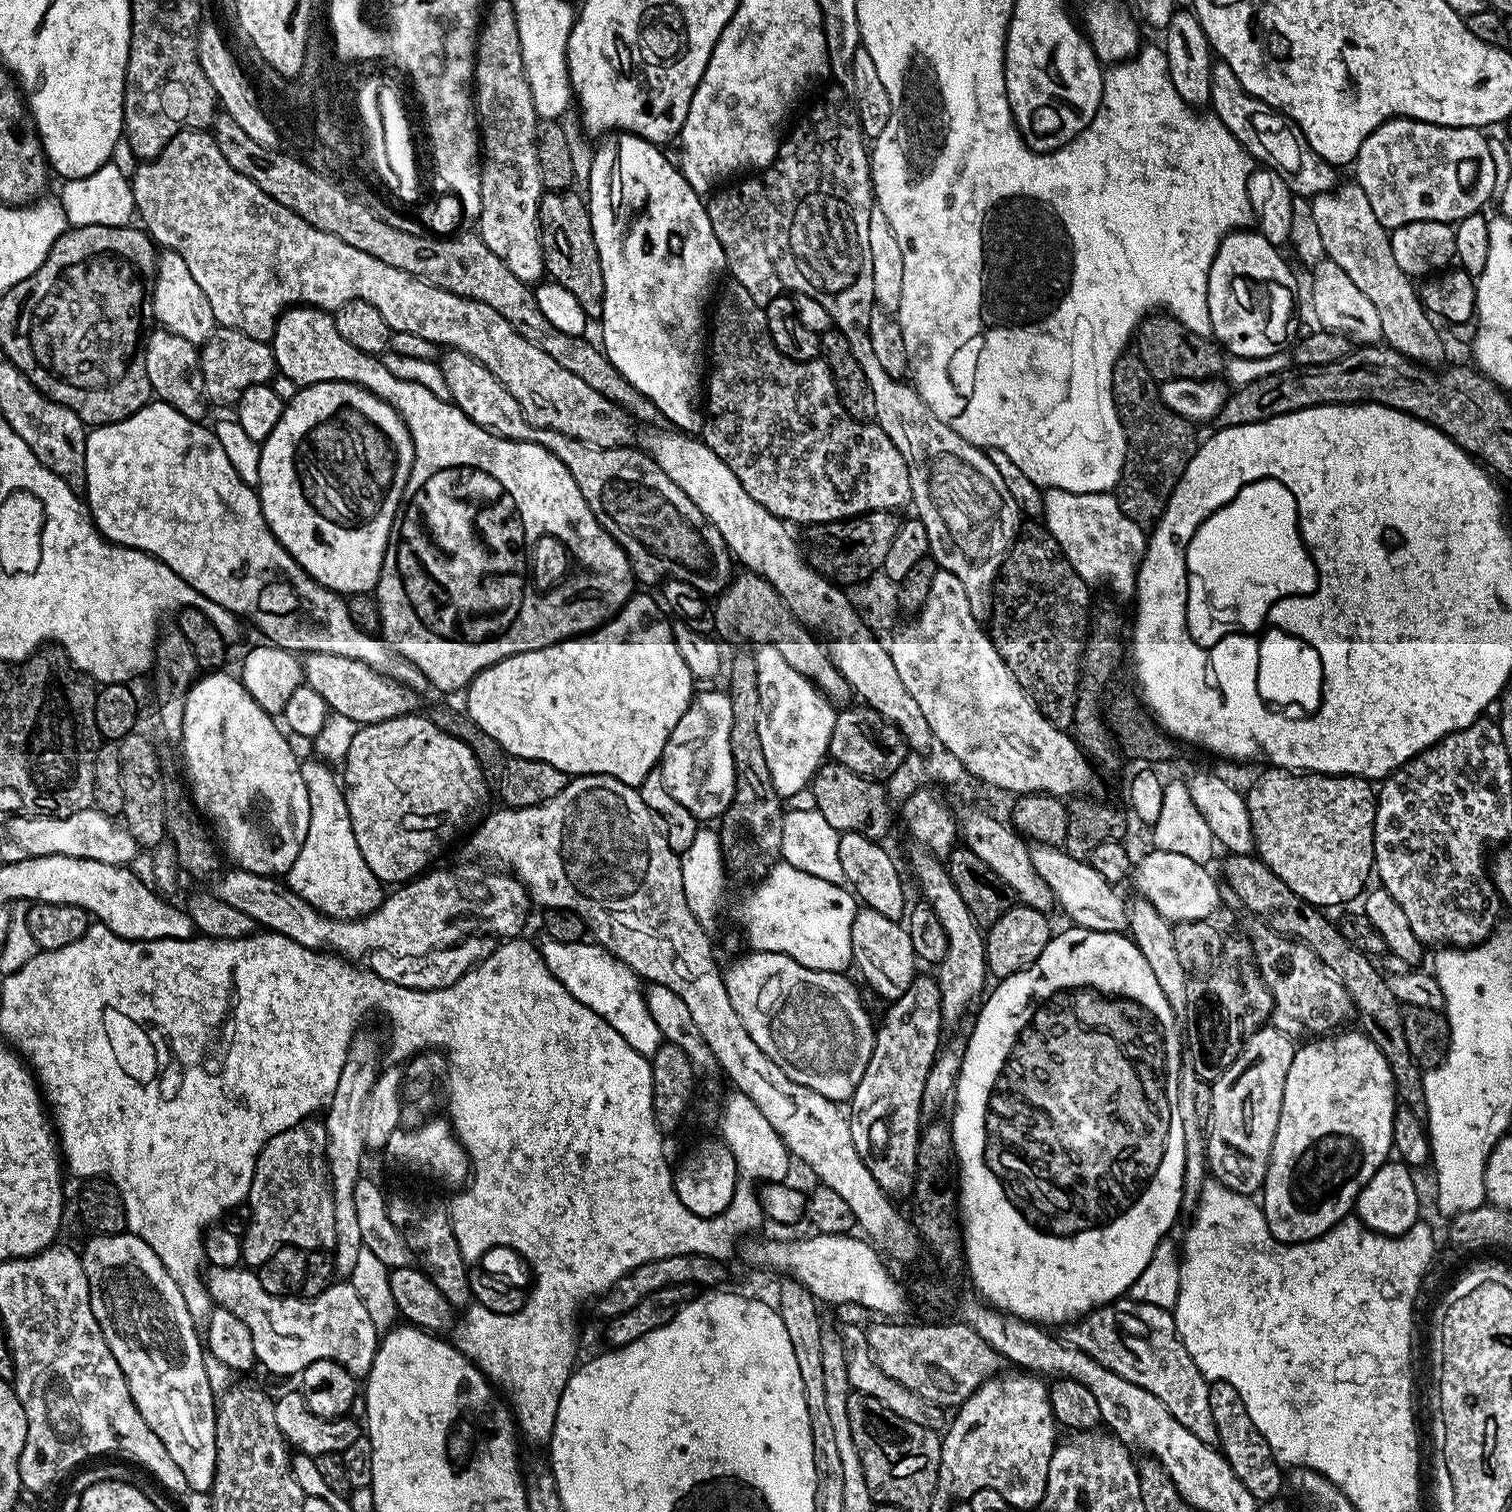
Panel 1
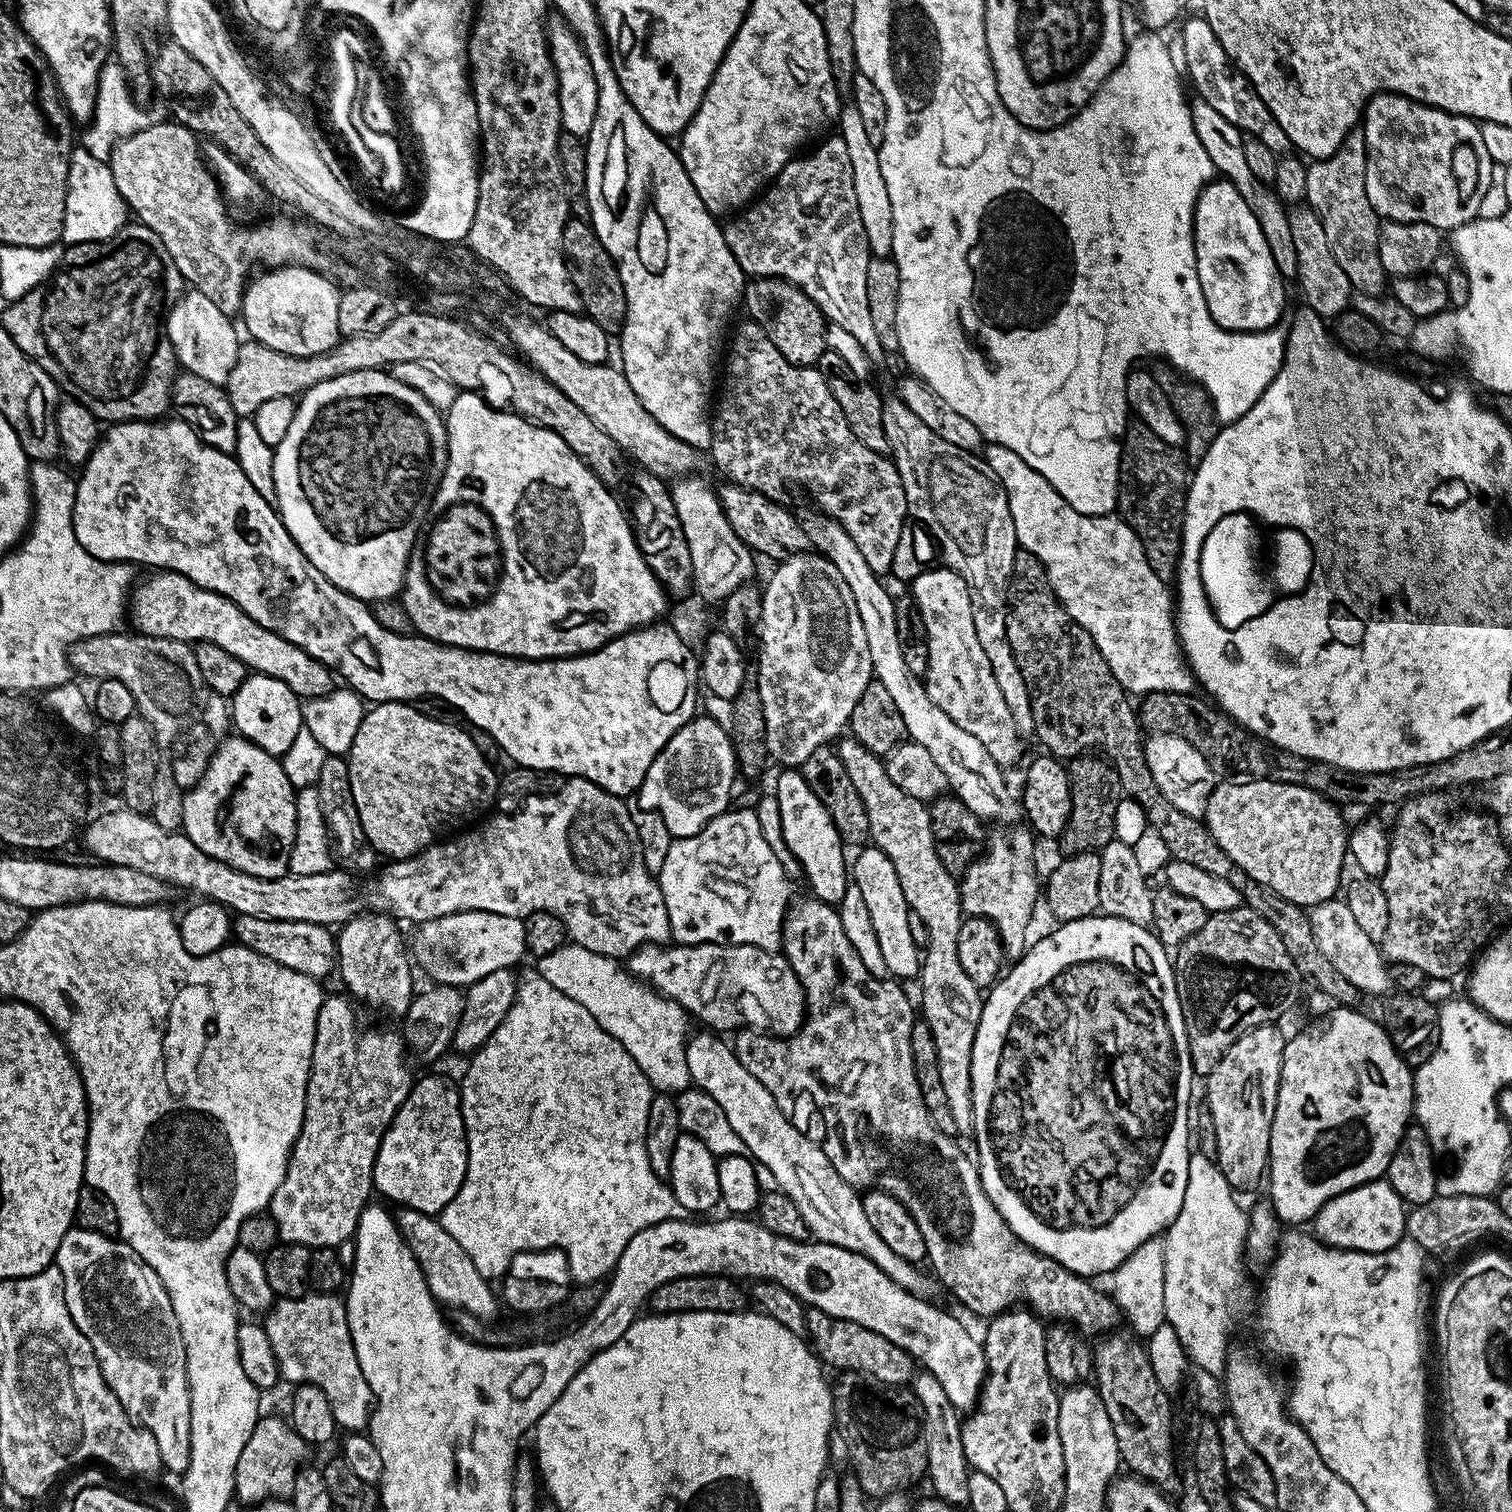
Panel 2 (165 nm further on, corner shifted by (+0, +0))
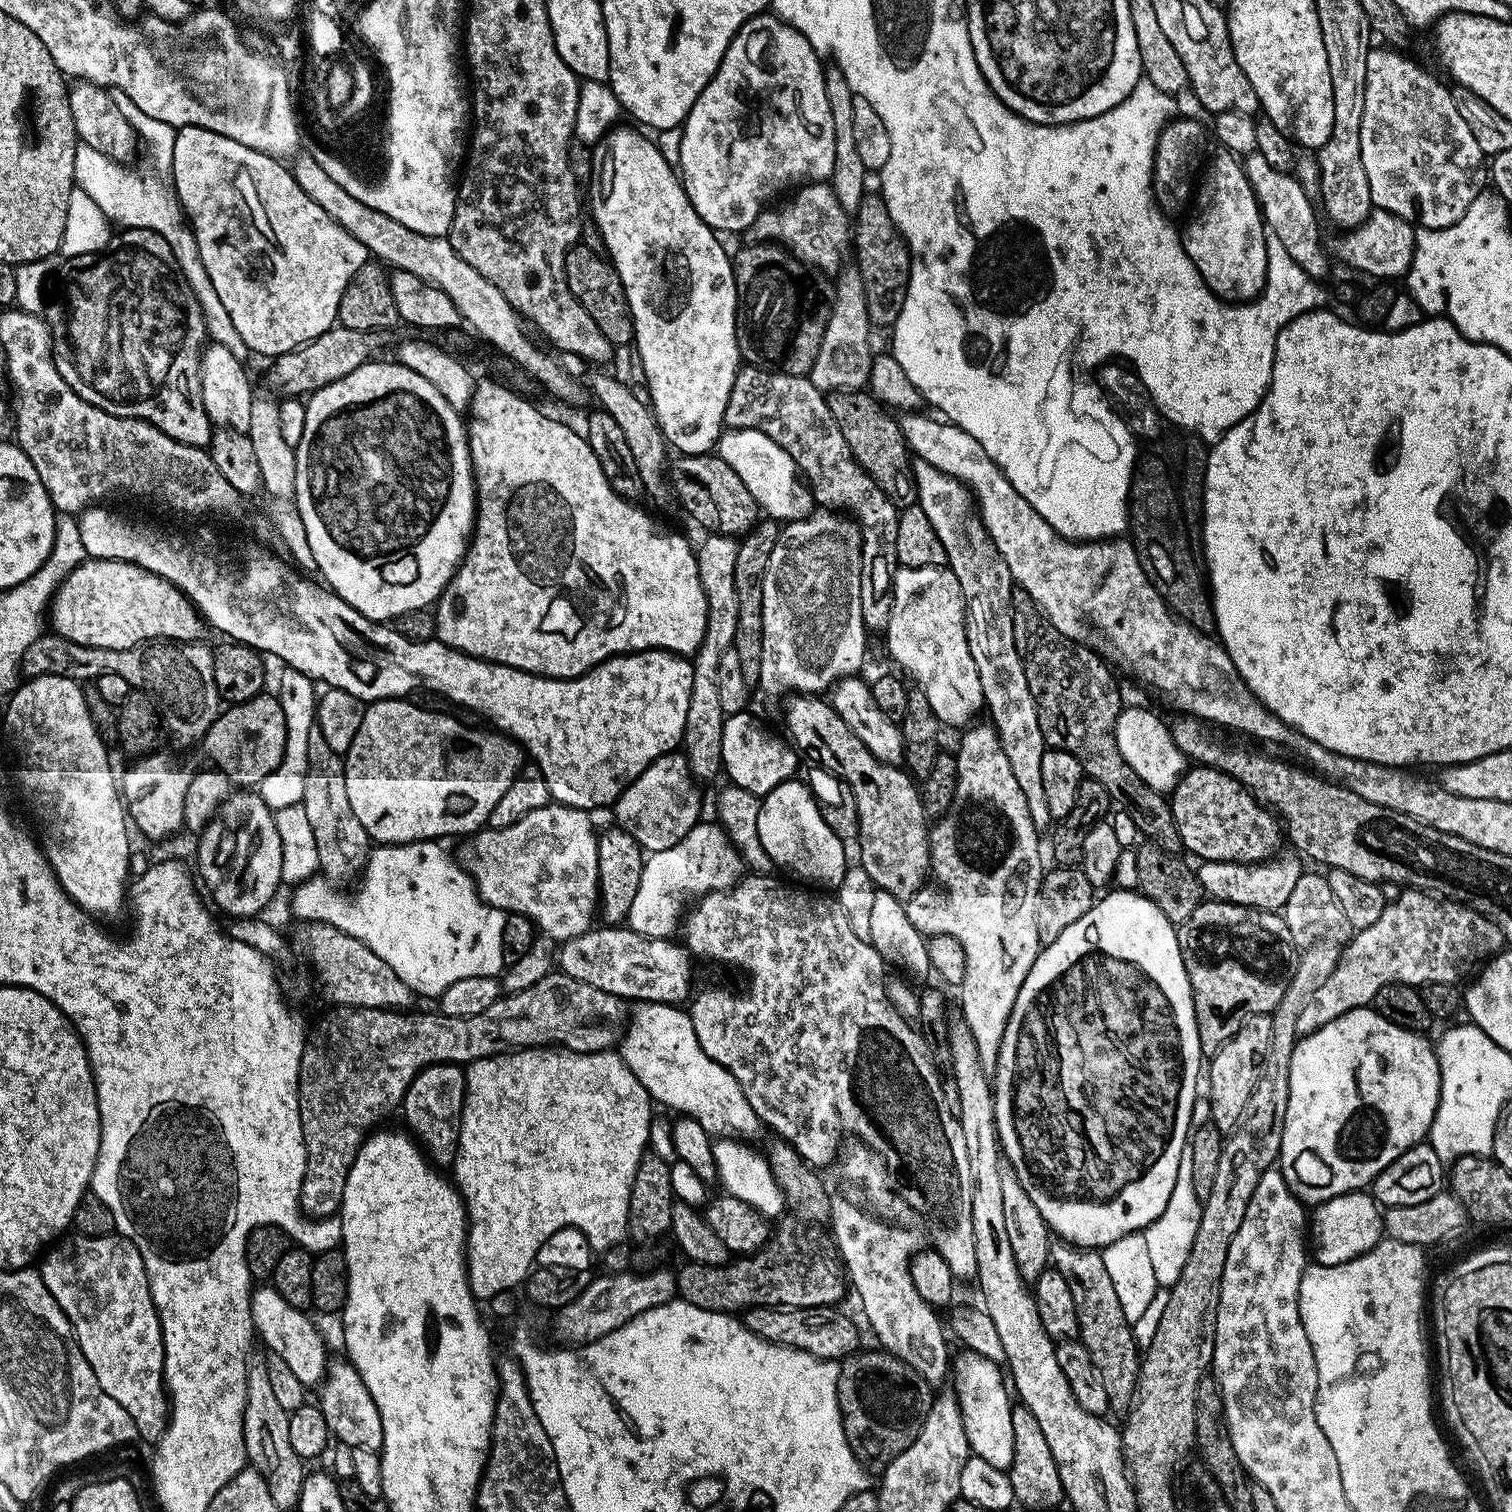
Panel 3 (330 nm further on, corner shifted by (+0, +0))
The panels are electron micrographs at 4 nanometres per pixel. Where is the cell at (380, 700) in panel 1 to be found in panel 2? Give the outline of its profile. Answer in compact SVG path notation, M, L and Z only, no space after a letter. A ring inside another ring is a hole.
M160 570L145 584L137 583L130 596L130 616L131 612L132 624L136 627L133 629L139 635L196 644L214 642L214 646L222 646L222 650L234 654L234 658L253 673L286 682L286 686L304 700L313 700L334 691L332 669L306 654L306 650L294 646L294 642L286 642L286 638L274 634L274 630L266 630L266 626L254 622L254 618L232 600L199 588L177 572Z

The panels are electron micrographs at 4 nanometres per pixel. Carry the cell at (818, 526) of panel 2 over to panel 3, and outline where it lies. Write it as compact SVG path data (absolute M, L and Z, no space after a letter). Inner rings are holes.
M734 428L721 435L718 455L734 470L746 490L753 495L759 507L777 522L807 520L814 511L811 487L802 479L802 473L790 454L765 432L749 428Z

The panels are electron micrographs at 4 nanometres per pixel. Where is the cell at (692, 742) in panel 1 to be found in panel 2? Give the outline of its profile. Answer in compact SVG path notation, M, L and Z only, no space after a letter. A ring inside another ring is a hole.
M708 714L682 725L654 758L638 789L639 807L657 812L674 837L696 835L716 816L729 811L732 783L738 780L738 763L730 733Z

